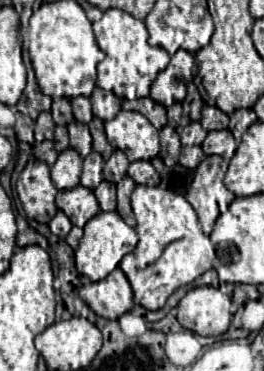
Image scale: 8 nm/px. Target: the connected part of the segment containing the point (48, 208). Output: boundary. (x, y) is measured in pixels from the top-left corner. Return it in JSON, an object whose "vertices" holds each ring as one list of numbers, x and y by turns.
{"vertices":[[31,158,17,178,17,194,23,210,29,218,47,224,55,212,55,186,49,176,49,166,37,158]]}

